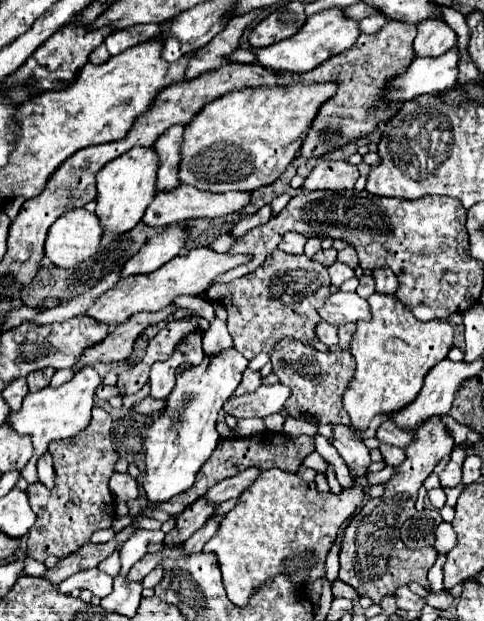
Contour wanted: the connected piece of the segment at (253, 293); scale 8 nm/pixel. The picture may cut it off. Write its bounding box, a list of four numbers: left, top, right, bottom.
[206,250,330,360]

